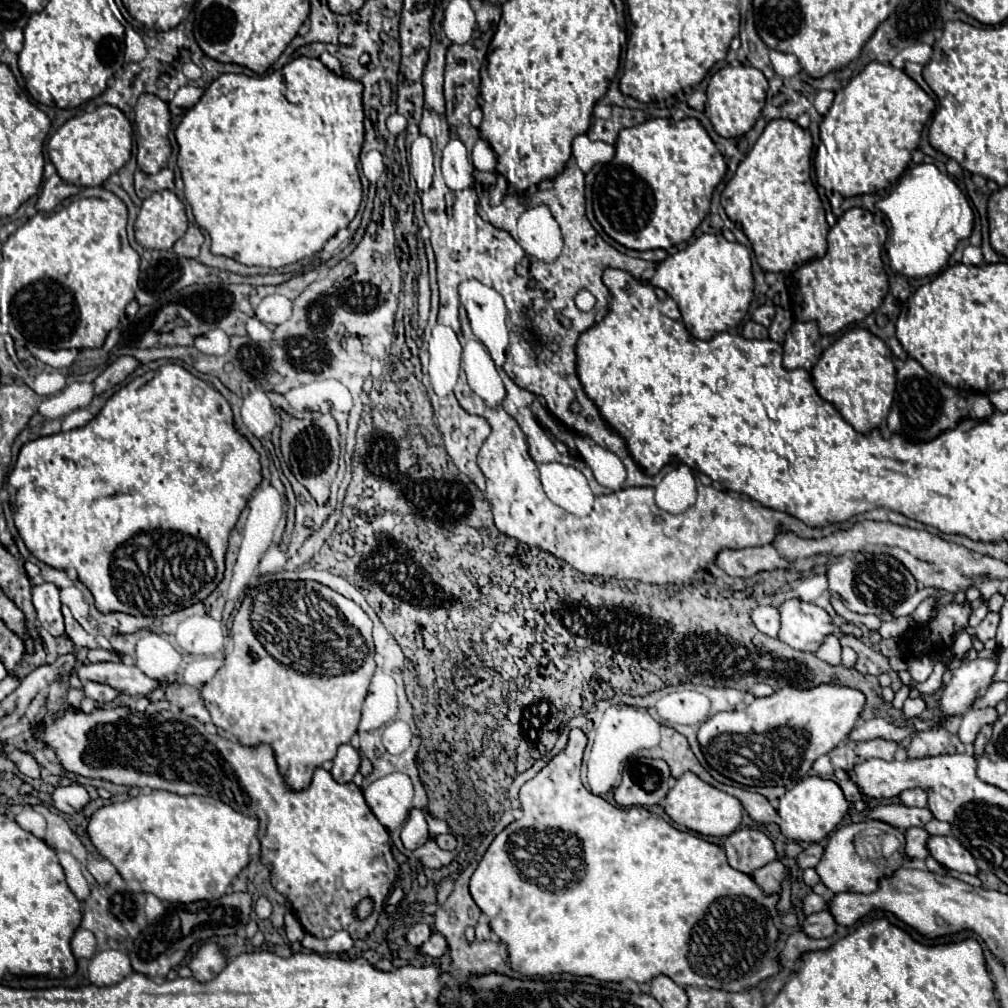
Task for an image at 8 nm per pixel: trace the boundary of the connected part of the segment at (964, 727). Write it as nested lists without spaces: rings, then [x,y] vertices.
[[[983,708],[983,710],[967,710],[961,718],[961,726],[959,726],[959,740],[963,744],[973,744],[977,732],[981,730],[981,726],[995,722],[997,720],[997,712],[995,708]]]

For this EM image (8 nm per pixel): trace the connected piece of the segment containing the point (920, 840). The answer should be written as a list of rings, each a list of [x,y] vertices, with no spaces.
[[[909,828],[905,832],[905,852],[911,858],[927,858],[929,850],[927,850],[927,840],[931,838],[931,834],[925,828]]]

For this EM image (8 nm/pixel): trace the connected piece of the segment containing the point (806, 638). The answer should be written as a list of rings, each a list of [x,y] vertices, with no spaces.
[[[797,598],[787,600],[783,606],[779,606],[779,612],[779,638],[795,650],[815,652],[819,644],[823,644],[825,636],[835,630],[831,616],[823,608]]]

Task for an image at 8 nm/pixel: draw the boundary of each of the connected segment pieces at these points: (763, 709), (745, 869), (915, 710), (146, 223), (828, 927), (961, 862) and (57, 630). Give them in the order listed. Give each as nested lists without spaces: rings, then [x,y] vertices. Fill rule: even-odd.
[[[819,684],[815,688],[785,686],[767,698],[755,697],[747,691],[743,692],[743,701],[751,696],[753,700],[745,710],[737,708],[735,712],[717,712],[699,728],[697,734],[707,762],[717,772],[743,786],[795,786],[809,776],[813,762],[821,754],[831,752],[839,742],[845,742],[849,738],[849,732],[855,728],[865,706],[865,694],[861,690],[841,684]]]
[[[739,828],[727,836],[723,848],[729,864],[743,874],[753,874],[753,870],[777,860],[775,844],[761,830]]]
[[[907,698],[903,704],[903,712],[907,718],[917,718],[925,710],[925,700],[923,698]]]
[[[171,190],[155,192],[143,200],[135,222],[135,240],[141,246],[149,250],[169,250],[185,230],[185,206]]]
[[[817,912],[807,916],[807,920],[803,922],[803,930],[813,938],[827,938],[835,934],[837,922],[831,912]]]
[[[933,836],[929,840],[929,850],[931,856],[947,866],[949,870],[957,870],[957,872],[967,872],[967,874],[979,874],[979,866],[975,862],[975,858],[971,856],[971,852],[961,846],[961,842],[953,836],[945,838],[945,836]]]
[[[39,584],[39,586],[35,586],[33,588],[33,606],[35,606],[37,620],[39,620],[41,628],[45,628],[55,638],[65,636],[59,588],[55,584]]]

